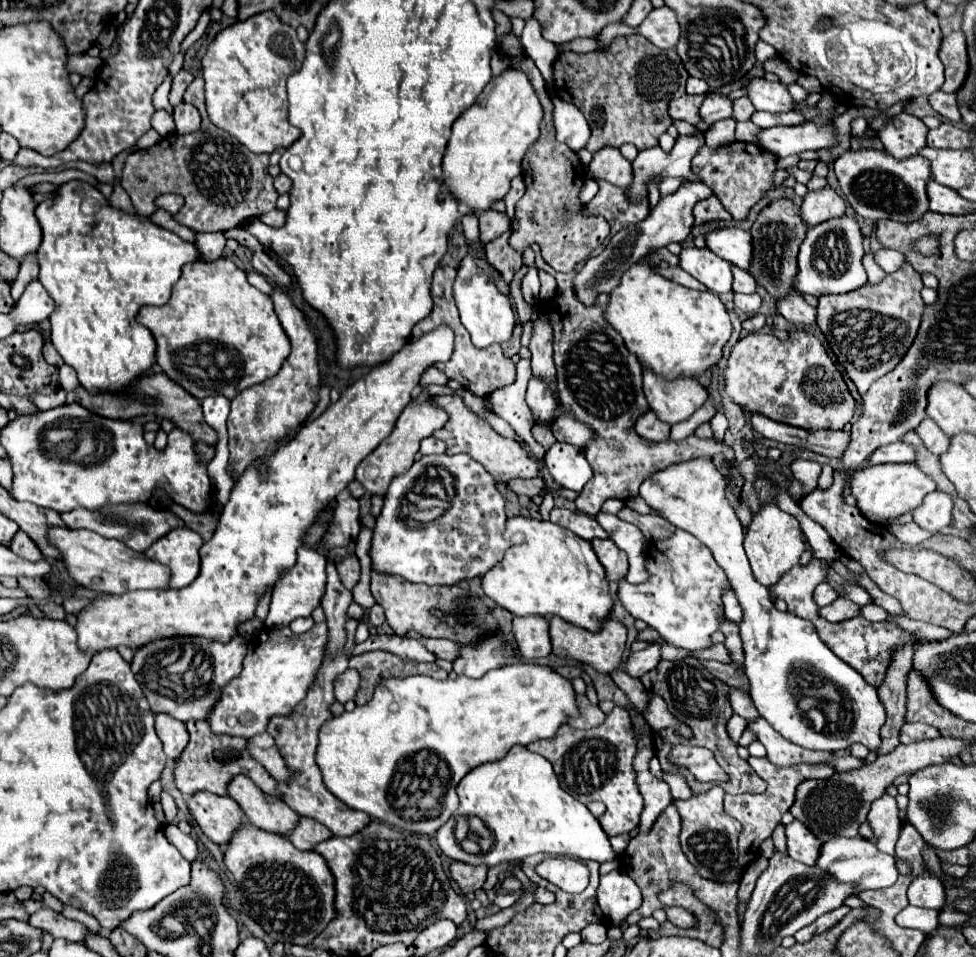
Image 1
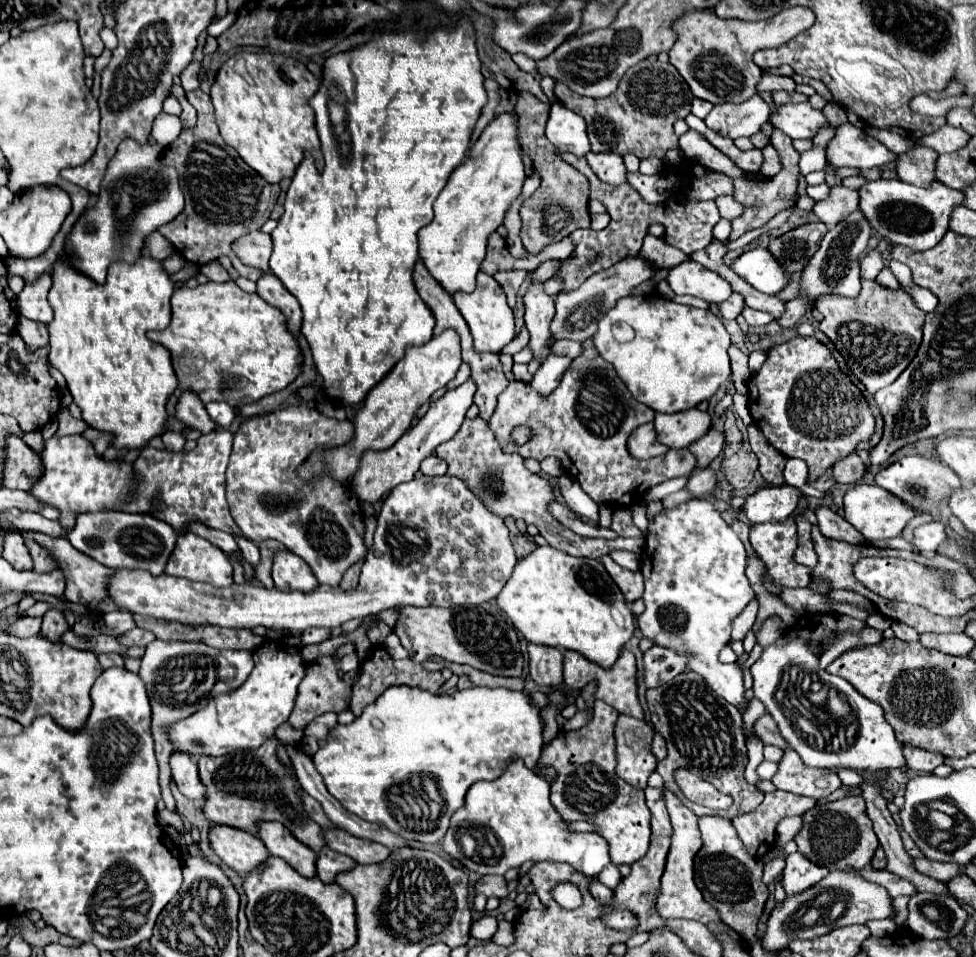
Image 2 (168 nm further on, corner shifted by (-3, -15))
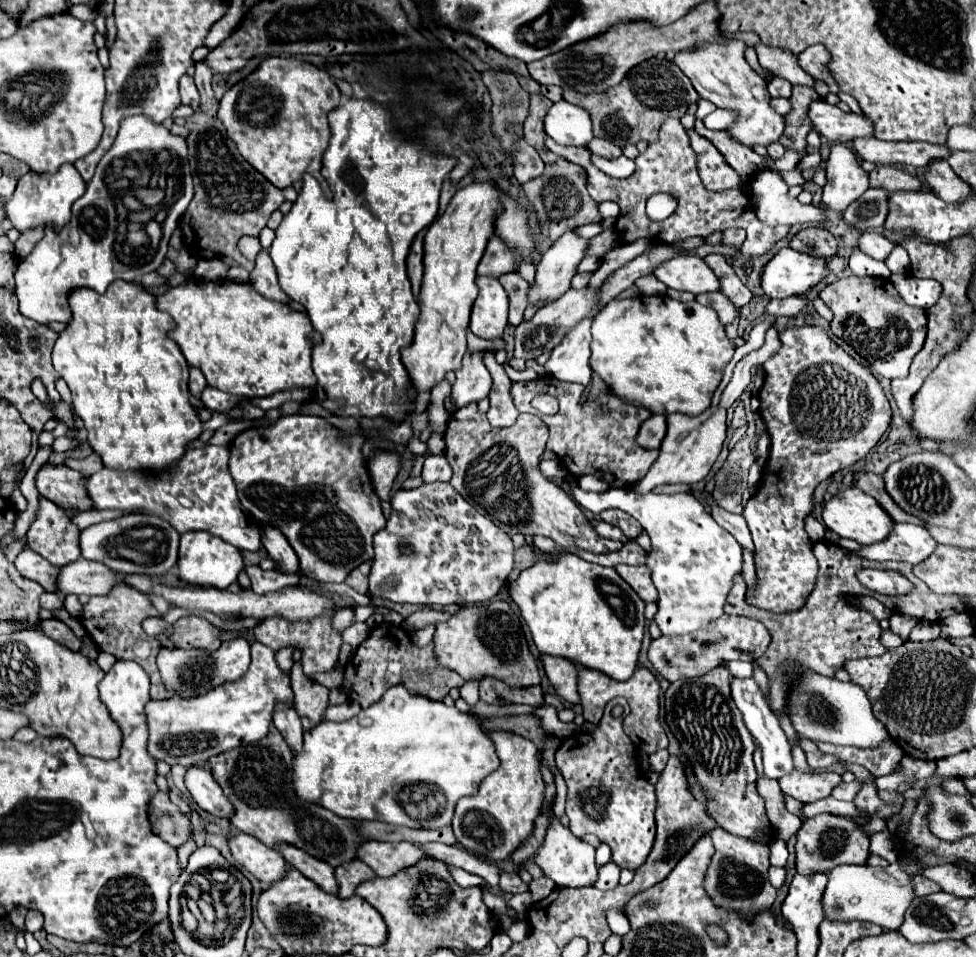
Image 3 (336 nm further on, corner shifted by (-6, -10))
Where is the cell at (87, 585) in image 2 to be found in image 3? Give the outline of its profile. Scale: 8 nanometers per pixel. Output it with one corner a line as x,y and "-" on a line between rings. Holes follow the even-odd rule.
117,586
115,590
111,590
109,596
93,596
89,600
89,604
83,608
81,624
85,626
87,634
99,646
101,652
113,654
117,660
133,660
147,672
147,676
151,678
151,698
153,700
171,698
171,696
175,696
175,690
167,690
163,686
157,664
155,664
161,644
155,638
147,636
141,628
141,622
149,616
161,616
161,614
151,606
151,602
145,594
139,594
137,590
127,588
127,586

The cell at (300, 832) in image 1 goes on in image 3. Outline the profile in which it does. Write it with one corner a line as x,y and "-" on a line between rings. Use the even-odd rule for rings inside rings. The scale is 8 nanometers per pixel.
361,860
349,862
347,866
339,866
335,870
335,876
337,876
337,882
339,882
339,898
343,898
343,900
351,898
355,894
355,888
361,882
377,878
377,874
367,864
363,864

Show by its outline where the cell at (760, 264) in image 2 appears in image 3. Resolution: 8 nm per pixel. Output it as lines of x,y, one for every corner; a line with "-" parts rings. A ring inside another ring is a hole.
793,248
779,250
765,266
761,286
769,298
789,298
807,294
829,274
825,258
815,258

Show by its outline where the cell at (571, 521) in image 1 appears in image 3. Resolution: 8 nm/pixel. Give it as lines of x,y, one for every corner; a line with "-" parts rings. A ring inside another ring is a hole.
475,402
463,406
451,414
445,430
445,458
453,468
451,486
509,536
541,534
553,538
557,546
579,546
597,554
619,550
621,542
599,536
573,498
539,472
547,438
549,430
539,416
519,414
515,426
493,428

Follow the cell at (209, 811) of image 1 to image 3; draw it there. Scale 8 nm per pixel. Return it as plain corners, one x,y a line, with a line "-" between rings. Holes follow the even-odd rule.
235,832
229,838
231,854
237,862
241,862
255,878
267,884
275,884
283,880
289,872
285,858
271,848
265,848
257,838
247,836
243,832

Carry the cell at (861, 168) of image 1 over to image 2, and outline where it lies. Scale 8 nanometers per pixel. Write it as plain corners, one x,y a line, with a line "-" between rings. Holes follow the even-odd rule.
876,179
866,181
860,189
860,211
870,227
890,243
904,245
916,253
932,249
948,231
948,215
952,207
960,205
960,191
946,187
940,181
932,181
930,187
916,187
902,183
900,179

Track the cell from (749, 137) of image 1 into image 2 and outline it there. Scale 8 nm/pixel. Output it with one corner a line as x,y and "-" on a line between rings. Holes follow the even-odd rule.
768,143
762,151
762,157
764,157
764,163
760,167
760,173
762,175
776,175
778,171
782,171
782,161
778,157
778,151
772,147
772,143

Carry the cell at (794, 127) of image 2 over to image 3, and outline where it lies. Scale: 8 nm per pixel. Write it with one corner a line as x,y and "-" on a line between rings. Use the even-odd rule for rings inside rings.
825,100
811,104
809,118
813,122
813,128
829,142
851,144
855,138
873,136
873,122
867,116
843,112
839,106
831,106

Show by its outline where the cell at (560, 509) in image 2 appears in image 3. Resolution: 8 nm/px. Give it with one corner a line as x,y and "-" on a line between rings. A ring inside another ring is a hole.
593,520
593,526
595,526
595,530
603,536
603,538
611,538
611,540
619,540
619,542
629,542
629,538
617,528
617,526
613,526
613,524
607,524
607,522
597,522
597,520

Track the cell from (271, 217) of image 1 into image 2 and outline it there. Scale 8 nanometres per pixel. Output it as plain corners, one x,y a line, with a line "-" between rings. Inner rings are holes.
252,231
252,235
244,235
238,243
232,245
242,263
252,265
268,273
268,259
272,253
272,237
264,231

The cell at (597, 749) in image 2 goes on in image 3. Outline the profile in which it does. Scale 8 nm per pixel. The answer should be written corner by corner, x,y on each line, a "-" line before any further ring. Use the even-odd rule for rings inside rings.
611,700
599,728
593,734
585,732
565,738
555,760
569,790
567,816
571,832
579,838
595,834
601,842
611,846
611,860
619,868
637,870
647,860
655,840
657,796
655,786
647,782
637,764
633,742
623,732
625,716
627,700

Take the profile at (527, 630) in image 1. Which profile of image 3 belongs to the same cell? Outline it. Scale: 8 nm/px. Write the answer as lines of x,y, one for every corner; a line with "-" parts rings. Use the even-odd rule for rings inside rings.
543,656
543,668
545,674
555,688
555,692
567,700
569,704
579,704
579,692
577,692
577,666
573,662
567,662
565,658
551,658

